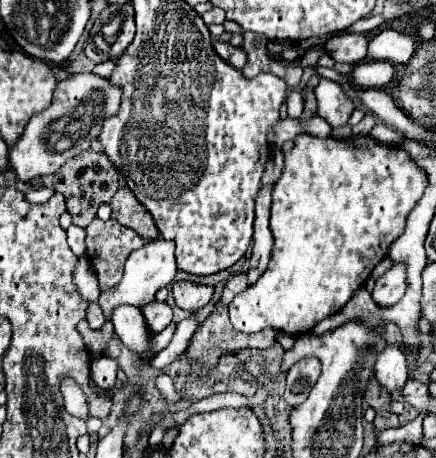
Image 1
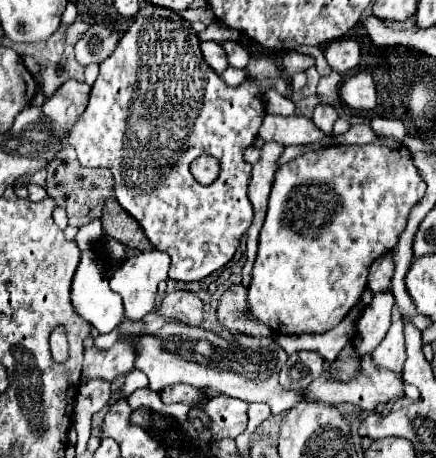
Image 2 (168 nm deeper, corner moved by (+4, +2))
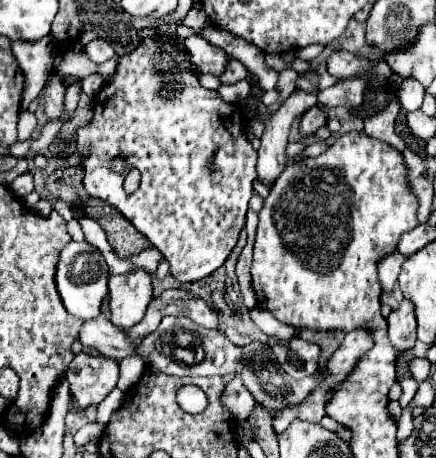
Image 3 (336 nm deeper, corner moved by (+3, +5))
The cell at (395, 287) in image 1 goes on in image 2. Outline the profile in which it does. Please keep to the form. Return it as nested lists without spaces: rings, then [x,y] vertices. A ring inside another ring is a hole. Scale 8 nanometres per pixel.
[[[375,293],[369,307],[361,311],[357,321],[357,335],[353,337],[353,347],[359,357],[371,355],[373,349],[383,341],[389,325],[391,325],[391,307],[393,307],[391,293]]]

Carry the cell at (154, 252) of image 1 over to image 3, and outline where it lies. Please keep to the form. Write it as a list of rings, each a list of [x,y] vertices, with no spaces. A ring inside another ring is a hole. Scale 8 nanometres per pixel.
[[[144,268],[136,272],[110,276],[110,310],[112,322],[124,330],[132,328],[146,314],[146,306],[152,300],[152,276]]]

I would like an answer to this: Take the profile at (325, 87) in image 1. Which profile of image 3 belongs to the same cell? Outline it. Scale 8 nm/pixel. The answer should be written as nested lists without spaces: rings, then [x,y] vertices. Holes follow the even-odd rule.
[[[312,106],[304,116],[302,116],[302,122],[300,122],[300,134],[302,136],[308,136],[308,134],[314,134],[320,126],[326,126],[326,112],[320,108],[320,106]]]

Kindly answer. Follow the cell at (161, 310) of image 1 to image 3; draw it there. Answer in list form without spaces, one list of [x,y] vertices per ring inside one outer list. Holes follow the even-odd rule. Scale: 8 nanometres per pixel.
[[[80,352],[74,356],[66,380],[78,406],[88,408],[100,404],[106,398],[106,394],[116,386],[118,374],[120,368],[116,360],[102,354],[90,356]]]

